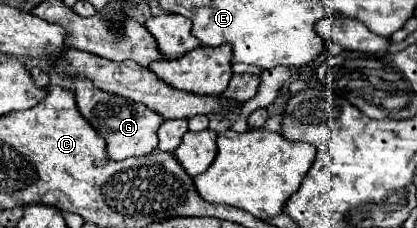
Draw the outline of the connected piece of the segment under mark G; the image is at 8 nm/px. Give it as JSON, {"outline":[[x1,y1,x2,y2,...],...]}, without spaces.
{"outline":[[76,79,74,85,76,85,78,111,96,129,96,133,106,141,106,153,108,157,112,157,112,161,124,161,128,157,148,155,150,151,156,149,156,131,164,123,162,115,152,113,142,103,134,103,124,97,98,91,86,79]]}

